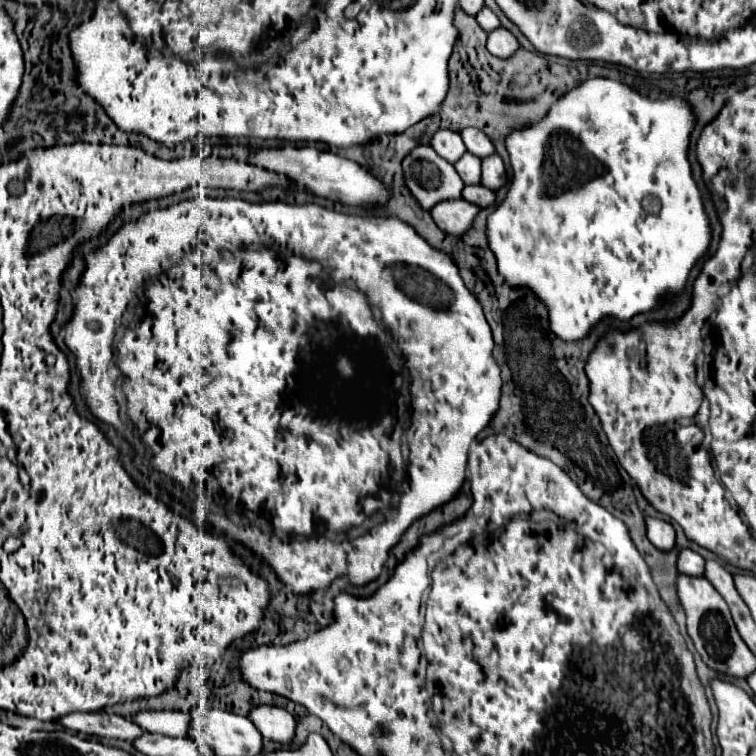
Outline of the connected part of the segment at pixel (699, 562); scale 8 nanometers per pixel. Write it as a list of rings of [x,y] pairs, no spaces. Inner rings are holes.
[[[679,550],[677,568],[681,574],[687,576],[703,576],[703,558],[693,550]]]

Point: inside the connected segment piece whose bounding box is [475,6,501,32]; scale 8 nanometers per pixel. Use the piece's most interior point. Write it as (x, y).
(487, 20)

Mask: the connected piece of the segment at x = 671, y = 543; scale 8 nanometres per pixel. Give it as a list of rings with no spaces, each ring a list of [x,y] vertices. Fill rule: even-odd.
[[[647,518],[647,536],[659,550],[675,548],[675,528],[665,520]]]

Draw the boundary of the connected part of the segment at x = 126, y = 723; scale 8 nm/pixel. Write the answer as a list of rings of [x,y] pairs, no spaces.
[[[75,712],[59,718],[59,722],[75,732],[83,732],[89,736],[101,736],[101,738],[123,738],[123,740],[135,740],[145,734],[145,730],[137,724],[133,724],[129,718],[109,712]]]

